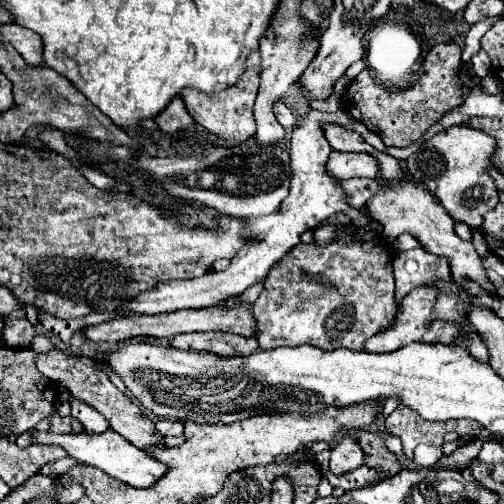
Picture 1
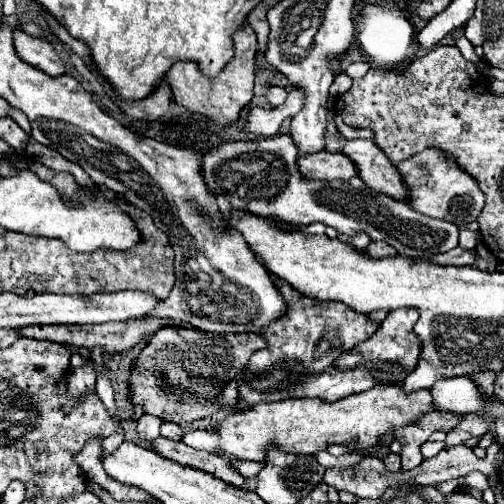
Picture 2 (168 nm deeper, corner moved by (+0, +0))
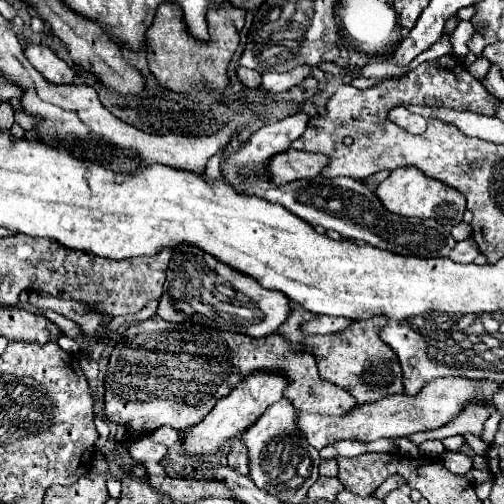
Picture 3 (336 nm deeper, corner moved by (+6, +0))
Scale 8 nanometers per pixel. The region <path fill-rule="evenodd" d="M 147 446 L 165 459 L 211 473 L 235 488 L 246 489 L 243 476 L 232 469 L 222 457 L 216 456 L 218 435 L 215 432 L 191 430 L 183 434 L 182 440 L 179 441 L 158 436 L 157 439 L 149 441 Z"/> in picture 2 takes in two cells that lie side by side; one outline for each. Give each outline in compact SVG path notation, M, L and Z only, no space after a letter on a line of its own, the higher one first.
M191 430L183 434L182 440L185 445L198 450L205 450L214 454L218 450L218 435L215 432Z
M163 436L149 441L147 446L152 449L152 452L165 459L211 473L225 481L225 484L233 485L235 488L246 489L246 481L243 476L237 470L232 469L222 457L216 456L214 453L189 447L183 443L183 440L174 441Z

